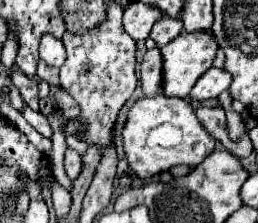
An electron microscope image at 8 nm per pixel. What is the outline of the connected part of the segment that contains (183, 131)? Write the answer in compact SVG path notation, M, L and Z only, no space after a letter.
M163 94L139 98L129 108L121 136L127 164L133 176L141 180L153 178L173 166L197 166L215 150L215 140L203 130L203 126L199 126L191 104L181 98L165 98Z

